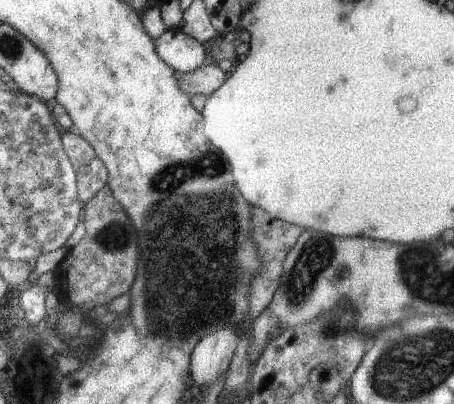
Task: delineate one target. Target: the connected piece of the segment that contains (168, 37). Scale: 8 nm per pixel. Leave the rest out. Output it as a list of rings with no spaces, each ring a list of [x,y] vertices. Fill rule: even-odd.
[[[167,29],[153,41],[153,44],[160,59],[180,74],[202,66],[204,55],[208,52],[206,45],[174,29]]]

